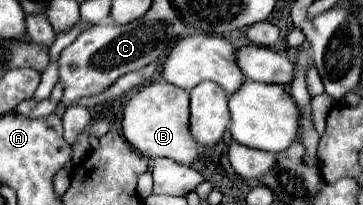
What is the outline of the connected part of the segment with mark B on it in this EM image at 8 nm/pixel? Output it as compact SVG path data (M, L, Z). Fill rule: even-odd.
M149 82L137 90L125 104L121 130L125 140L145 158L171 158L181 164L191 164L203 148L189 136L189 92L169 82Z

